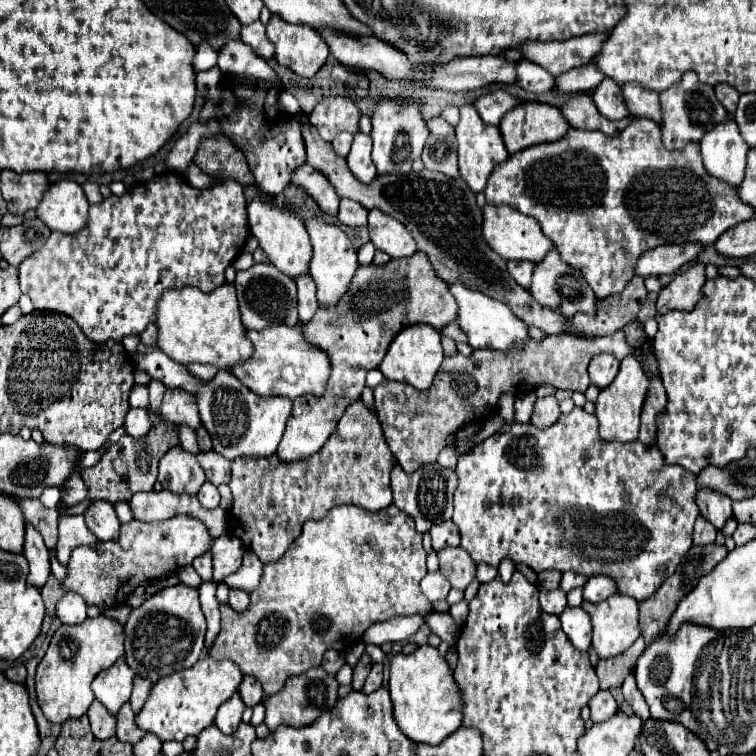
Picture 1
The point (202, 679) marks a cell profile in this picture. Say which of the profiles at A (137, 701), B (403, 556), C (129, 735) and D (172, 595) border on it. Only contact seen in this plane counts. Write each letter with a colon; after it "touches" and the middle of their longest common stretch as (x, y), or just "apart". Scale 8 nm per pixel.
A: touches (146, 699)
B: touches (226, 660)
C: touches (137, 725)
D: touches (181, 670)

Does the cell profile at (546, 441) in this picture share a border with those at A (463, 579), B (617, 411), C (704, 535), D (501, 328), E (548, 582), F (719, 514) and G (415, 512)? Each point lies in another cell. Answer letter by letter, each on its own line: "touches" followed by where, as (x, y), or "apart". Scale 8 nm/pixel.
A: touches (468, 553)
B: touches (609, 440)
C: touches (693, 529)
D: apart
E: touches (549, 569)
F: touches (696, 502)
G: touches (454, 492)

